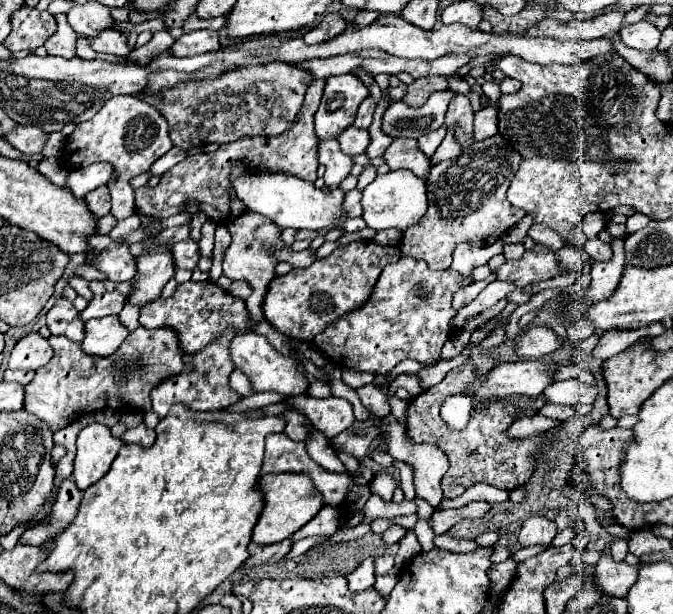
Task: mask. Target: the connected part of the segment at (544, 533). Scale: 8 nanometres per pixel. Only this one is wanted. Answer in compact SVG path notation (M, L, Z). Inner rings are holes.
M529 517L519 533L519 543L521 547L531 547L531 545L549 545L557 533L557 527L553 521L545 517Z

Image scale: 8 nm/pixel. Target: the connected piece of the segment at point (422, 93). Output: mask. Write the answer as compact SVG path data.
M423 77L415 79L411 84L406 85L406 94L401 100L409 107L421 107L433 91L447 89L447 81L443 77Z

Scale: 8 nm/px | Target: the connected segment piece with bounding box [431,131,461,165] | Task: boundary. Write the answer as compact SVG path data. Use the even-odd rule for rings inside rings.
M447 131L441 145L437 147L435 155L431 157L431 163L435 165L437 161L443 161L443 159L449 159L449 157L455 157L459 151L461 151L461 147L459 147L459 143L455 143L453 133Z

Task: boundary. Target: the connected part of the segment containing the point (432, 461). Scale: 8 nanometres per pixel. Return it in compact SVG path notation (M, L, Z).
M385 423L381 425L383 433L391 435L389 441L389 455L409 463L415 469L415 489L417 495L423 497L427 503L437 507L443 499L443 491L439 487L439 479L447 471L447 457L435 445L429 443L415 443L409 445L403 439L401 423Z

